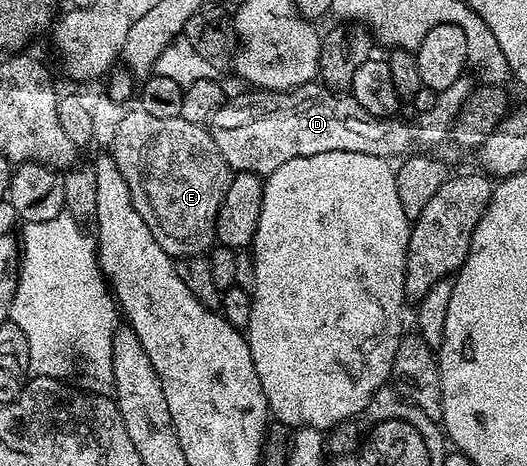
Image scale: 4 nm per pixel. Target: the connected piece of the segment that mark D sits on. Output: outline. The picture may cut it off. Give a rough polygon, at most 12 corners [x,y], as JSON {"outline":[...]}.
{"outline":[[317,81],[231,95],[210,121],[231,171],[416,142]]}

